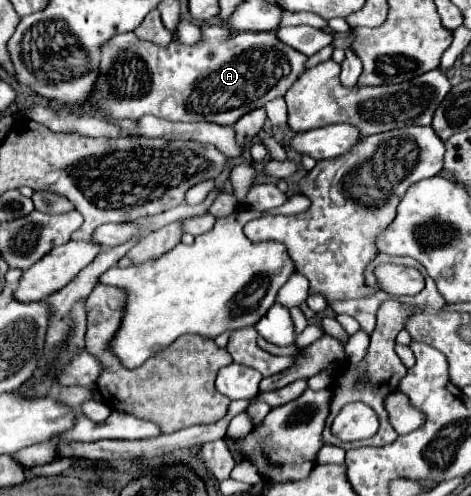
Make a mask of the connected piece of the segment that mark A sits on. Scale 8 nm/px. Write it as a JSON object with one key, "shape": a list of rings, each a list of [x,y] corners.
{"shape":[[[201,26],[201,40],[193,46],[173,40],[169,46],[159,46],[153,42],[137,40],[133,32],[117,34],[101,46],[101,64],[99,76],[89,98],[79,106],[65,106],[55,100],[49,100],[49,108],[55,114],[61,114],[63,108],[69,108],[73,114],[87,114],[103,122],[113,124],[111,120],[141,120],[151,114],[169,122],[215,122],[231,126],[247,114],[249,110],[265,106],[269,100],[283,96],[297,76],[303,72],[307,56],[283,44],[275,32],[239,32],[231,34],[223,26]]]}

